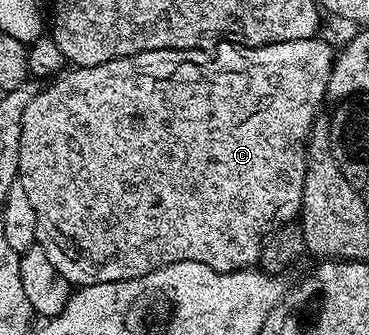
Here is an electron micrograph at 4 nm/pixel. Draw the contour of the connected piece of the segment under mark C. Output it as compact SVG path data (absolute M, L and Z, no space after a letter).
M317 35L305 41L274 43L273 45L263 45L262 47L254 47L253 49L245 49L239 45L221 43L216 46L213 53L207 49L159 49L158 51L142 51L138 55L119 57L106 63L69 68L63 75L57 76L55 80L45 84L43 88L37 91L34 99L30 99L30 103L26 103L26 107L22 111L22 133L20 135L20 146L18 147L18 184L26 191L26 196L30 198L30 204L34 206L36 245L42 251L46 251L46 259L50 263L54 263L54 267L67 279L69 286L79 287L82 285L93 285L94 283L114 283L115 281L125 281L126 279L138 279L142 275L150 275L150 271L158 271L170 263L182 263L183 261L206 263L206 267L214 267L214 271L222 271L223 273L233 273L239 269L255 266L259 262L260 255L270 234L273 231L283 228L286 223L295 222L300 212L302 187L306 179L308 136L312 130L312 124L316 122L317 116L321 112L320 104L326 101L328 97L330 71L332 70L332 62L334 60L334 48L332 49L331 43L323 41L322 38L323 36Z

